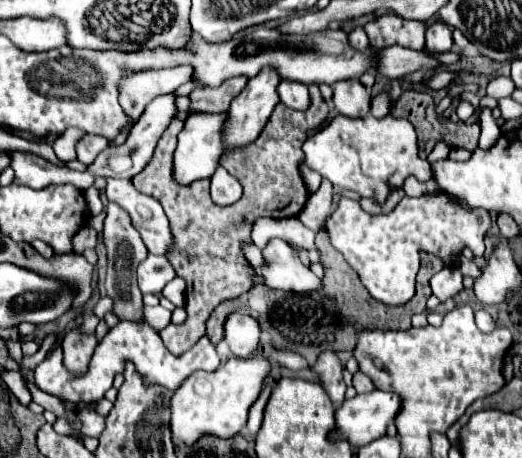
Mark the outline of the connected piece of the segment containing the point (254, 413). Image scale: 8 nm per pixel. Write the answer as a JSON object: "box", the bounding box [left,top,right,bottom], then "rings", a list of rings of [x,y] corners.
{"box":[246,386,270,434],"rings":[[[264,386],[260,398],[258,398],[256,404],[250,408],[250,416],[248,416],[248,424],[246,424],[246,430],[248,430],[250,434],[256,434],[256,432],[260,430],[260,426],[262,426],[262,412],[264,412],[264,404],[266,404],[266,400],[268,400],[268,398],[266,398],[268,392],[270,392],[270,386]]]}

